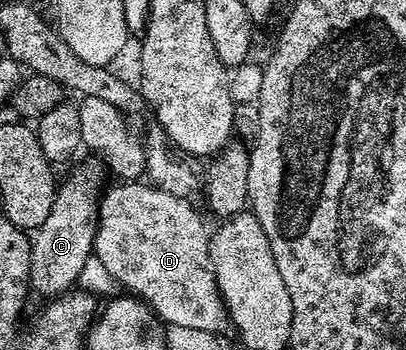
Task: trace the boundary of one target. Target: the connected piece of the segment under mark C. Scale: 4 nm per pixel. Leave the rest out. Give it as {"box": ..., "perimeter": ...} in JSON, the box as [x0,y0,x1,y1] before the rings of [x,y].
{"box":[29,158,107,298],"perimeter":[[[90,158],[66,181],[57,185],[52,210],[48,218],[30,236],[29,291],[38,296],[53,298],[71,291],[79,283],[88,258],[94,255],[94,239],[98,229],[98,201],[104,191],[102,179],[107,169],[97,159]]]}

